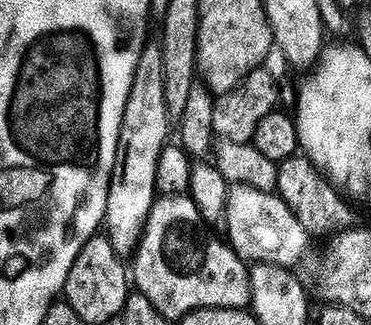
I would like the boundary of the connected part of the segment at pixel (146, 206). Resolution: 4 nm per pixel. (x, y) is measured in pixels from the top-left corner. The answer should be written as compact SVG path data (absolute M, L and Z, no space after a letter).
M139 75L132 85L128 105L124 111L121 152L109 184L109 198L105 212L104 228L107 230L109 242L123 259L132 258L137 248L141 246L141 238L145 236L145 224L149 221L153 202L158 200L156 169L159 167L161 153L171 141L169 126L171 120L167 114L163 79L161 77L149 79Z

